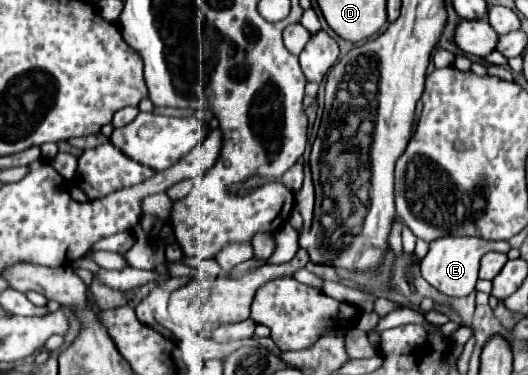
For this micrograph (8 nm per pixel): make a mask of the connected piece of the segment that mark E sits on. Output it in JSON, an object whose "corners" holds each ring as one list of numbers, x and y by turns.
{"corners":[[442,237,442,239,436,239,434,243,430,243,430,249,422,239,418,239,414,253,420,259,426,255,420,261,420,271,422,271,422,277,432,287,436,287,438,291,442,291,444,295,450,295,450,297,464,297,464,295,470,295,474,291,474,287,476,287,478,267,480,267,482,255,486,255,488,251,508,253,508,249,510,247,508,247,506,241,490,243,490,241,484,241,482,237]]}

